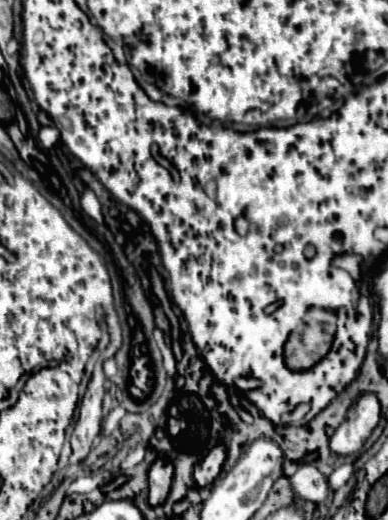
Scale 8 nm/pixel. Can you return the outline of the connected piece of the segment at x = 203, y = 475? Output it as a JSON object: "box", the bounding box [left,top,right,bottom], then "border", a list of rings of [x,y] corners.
{"box":[193,445,225,487],"border":[[[217,445],[215,449],[211,449],[207,453],[207,457],[195,467],[195,473],[193,473],[195,483],[199,487],[209,487],[215,481],[215,477],[219,475],[223,459],[225,459],[225,447],[223,445]]]}

